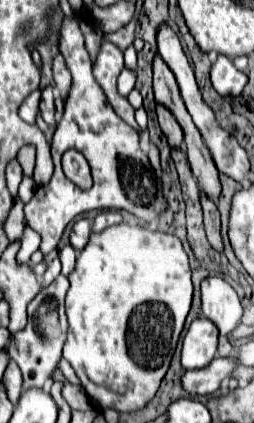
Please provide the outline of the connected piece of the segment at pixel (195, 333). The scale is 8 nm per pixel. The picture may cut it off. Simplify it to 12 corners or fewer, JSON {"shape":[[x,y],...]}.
{"shape":[[196,318],[184,336],[182,368],[208,366],[218,348],[218,330]]}

